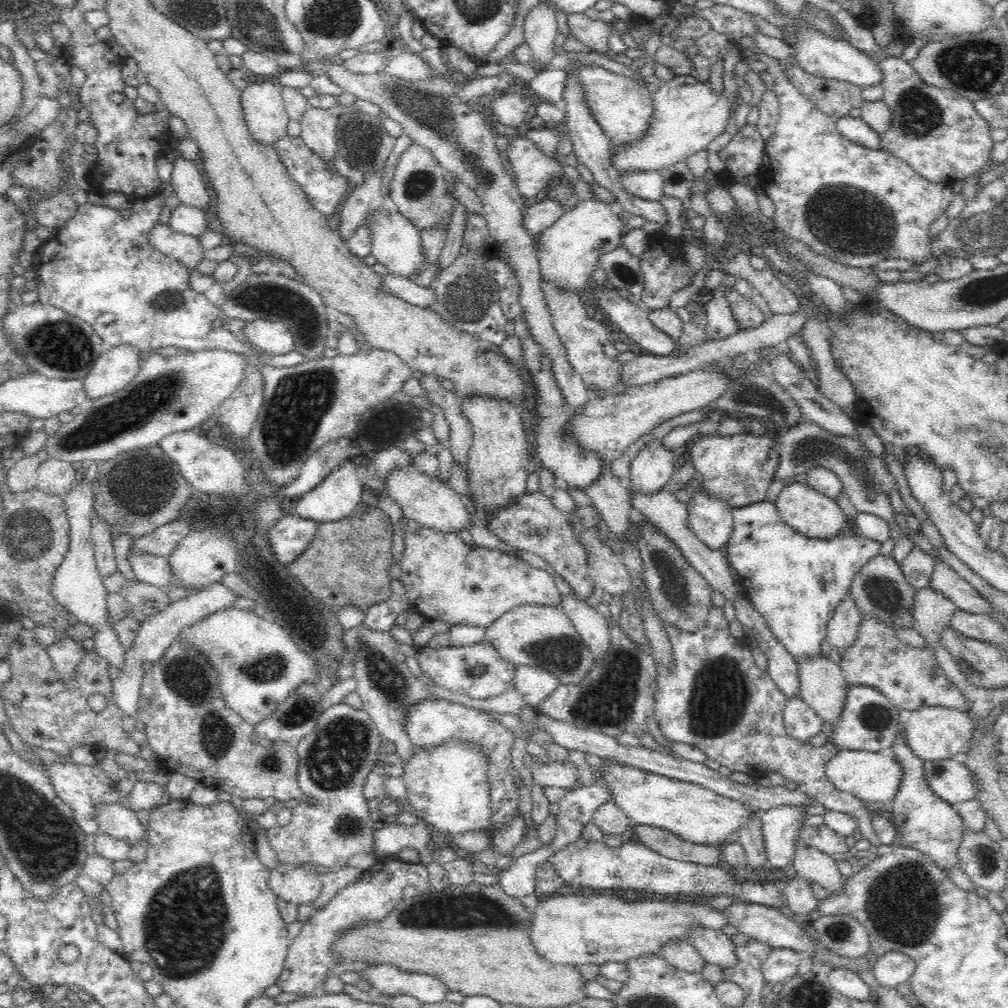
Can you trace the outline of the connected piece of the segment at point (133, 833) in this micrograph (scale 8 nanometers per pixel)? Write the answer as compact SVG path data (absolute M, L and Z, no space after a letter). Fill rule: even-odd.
M117 802L98 804L94 815L100 833L109 834L116 840L125 840L131 847L142 840L147 841L146 826L136 817L136 810Z

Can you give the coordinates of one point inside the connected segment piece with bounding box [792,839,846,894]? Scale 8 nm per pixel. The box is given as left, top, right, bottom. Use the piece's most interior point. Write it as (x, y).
(815, 866)

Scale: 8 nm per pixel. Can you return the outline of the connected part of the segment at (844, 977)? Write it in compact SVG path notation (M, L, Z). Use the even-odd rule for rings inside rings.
M831 968L828 971L828 984L848 1001L875 1002L871 987L856 972Z

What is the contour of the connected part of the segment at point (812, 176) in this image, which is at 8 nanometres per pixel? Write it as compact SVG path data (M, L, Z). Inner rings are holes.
M754 46L754 54L758 57L760 62L766 64L768 73L770 73L770 76L774 79L774 88L772 88L772 91L775 93L779 104L777 127L776 130L774 130L774 134L772 134L772 138L765 141L764 161L756 174L758 185L764 189L764 194L774 203L775 217L773 221L769 222L774 230L782 230L787 236L796 240L801 240L804 244L810 246L816 253L822 254L834 262L863 269L874 266L874 264L878 264L881 260L889 258L903 258L916 261L916 264L921 264L928 258L933 257L931 254L932 240L929 235L930 225L938 216L942 216L942 214L946 212L948 206L952 204L954 194L958 190L957 187L948 187L946 183L930 182L916 173L914 169L900 158L889 155L882 150L873 150L871 147L860 146L855 144L855 142L849 141L846 137L842 136L842 133L840 133L838 127L836 127L836 123L832 120L832 117L818 110L814 104L812 104L812 101L796 89L796 86L788 79L787 72L785 72L782 62L761 52L757 49L757 46Z

